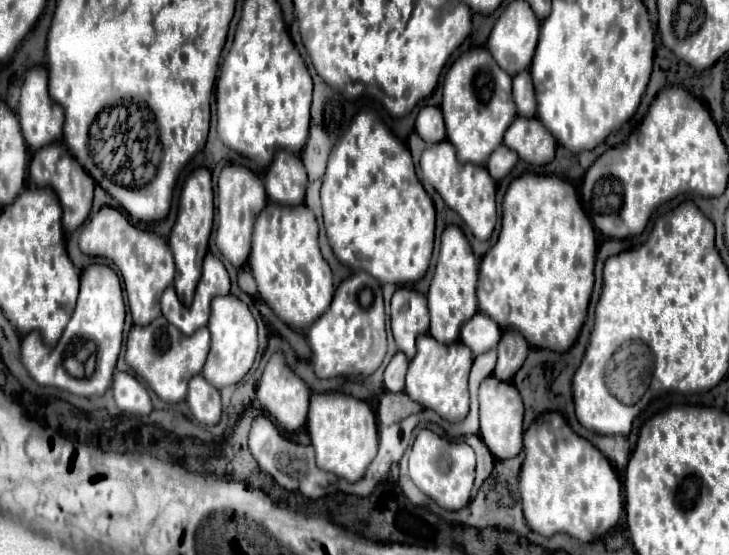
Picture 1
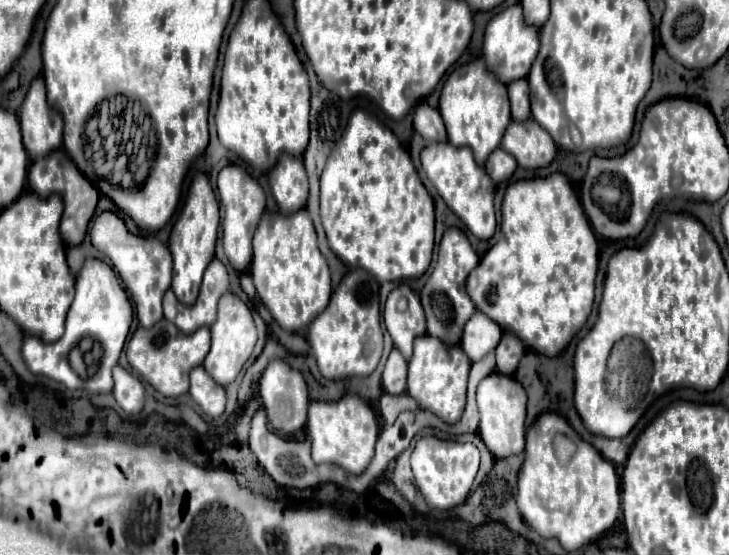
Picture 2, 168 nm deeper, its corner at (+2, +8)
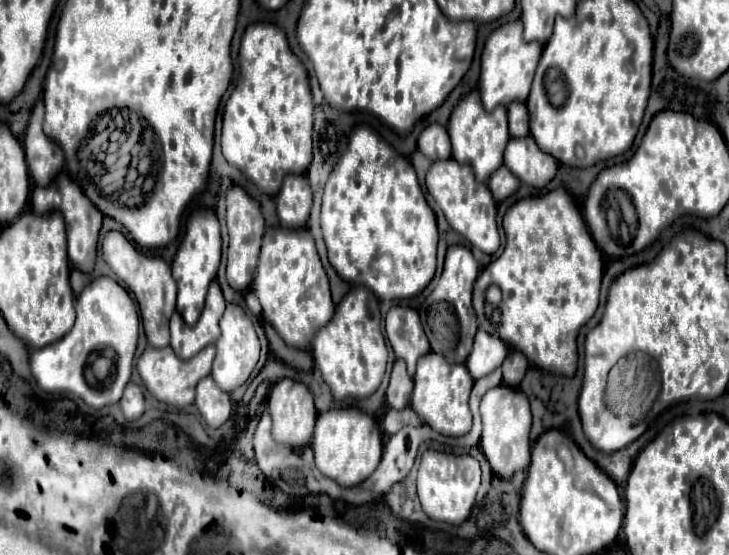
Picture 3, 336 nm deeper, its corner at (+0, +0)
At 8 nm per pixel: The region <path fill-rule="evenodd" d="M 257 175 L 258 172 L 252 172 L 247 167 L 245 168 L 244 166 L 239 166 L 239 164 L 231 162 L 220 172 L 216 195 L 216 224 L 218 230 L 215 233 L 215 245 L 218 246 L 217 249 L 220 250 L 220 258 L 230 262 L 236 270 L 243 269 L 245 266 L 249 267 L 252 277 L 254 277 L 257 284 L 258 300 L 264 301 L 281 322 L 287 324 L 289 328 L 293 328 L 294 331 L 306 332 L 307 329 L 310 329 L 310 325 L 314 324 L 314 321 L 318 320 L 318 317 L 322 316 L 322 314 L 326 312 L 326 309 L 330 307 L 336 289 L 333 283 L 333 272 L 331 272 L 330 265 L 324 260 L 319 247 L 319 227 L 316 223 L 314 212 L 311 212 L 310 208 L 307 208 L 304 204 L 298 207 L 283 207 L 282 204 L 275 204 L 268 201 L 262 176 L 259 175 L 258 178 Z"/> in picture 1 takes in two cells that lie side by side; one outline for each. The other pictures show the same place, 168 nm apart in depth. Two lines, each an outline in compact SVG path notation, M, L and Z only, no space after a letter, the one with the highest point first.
M230 162L222 169L220 178L218 178L216 195L216 224L218 230L215 233L215 245L220 250L220 258L230 262L236 270L247 266L247 260L251 252L254 223L268 202L262 176L259 175L258 178L257 175L258 172L252 172L247 167Z
M268 201L254 223L247 266L257 284L257 298L294 331L306 332L330 307L335 293L333 272L319 247L314 212L304 204L283 207Z

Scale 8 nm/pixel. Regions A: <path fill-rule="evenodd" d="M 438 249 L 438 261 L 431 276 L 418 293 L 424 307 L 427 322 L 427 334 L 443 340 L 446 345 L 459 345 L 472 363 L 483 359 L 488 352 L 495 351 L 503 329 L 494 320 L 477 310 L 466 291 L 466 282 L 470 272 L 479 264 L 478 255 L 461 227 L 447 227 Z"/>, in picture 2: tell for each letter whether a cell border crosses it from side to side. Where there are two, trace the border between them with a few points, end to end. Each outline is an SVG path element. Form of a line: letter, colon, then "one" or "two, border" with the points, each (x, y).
A: two, border (476, 309), (463, 326), (459, 344)

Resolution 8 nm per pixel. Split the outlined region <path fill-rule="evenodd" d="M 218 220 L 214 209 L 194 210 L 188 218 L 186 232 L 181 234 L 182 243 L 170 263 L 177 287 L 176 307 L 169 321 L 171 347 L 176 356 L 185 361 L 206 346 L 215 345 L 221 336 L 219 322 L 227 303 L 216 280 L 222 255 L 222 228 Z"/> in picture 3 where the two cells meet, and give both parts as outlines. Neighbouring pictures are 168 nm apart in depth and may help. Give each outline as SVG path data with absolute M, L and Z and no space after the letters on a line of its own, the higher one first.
M214 209L194 210L188 218L186 232L181 234L182 243L177 248L174 260L170 263L171 274L176 282L177 302L175 312L178 312L188 326L194 327L198 322L208 288L216 279L222 255L221 224Z
M213 280L208 288L205 306L194 327L188 326L178 312L170 317L169 331L171 347L181 360L189 360L206 348L215 345L221 336L219 322L224 315L226 301L217 280Z

